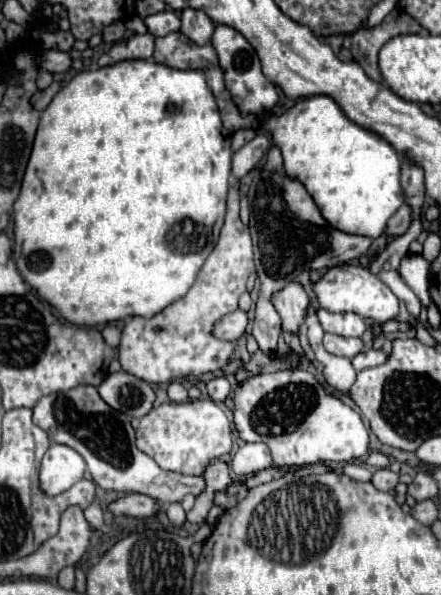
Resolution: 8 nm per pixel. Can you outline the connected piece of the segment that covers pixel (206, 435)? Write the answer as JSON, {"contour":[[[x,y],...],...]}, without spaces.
{"contour":[[[193,399],[185,403],[165,403],[151,409],[145,417],[133,419],[139,451],[153,457],[161,467],[185,475],[199,475],[221,455],[231,453],[231,423],[223,409],[211,399]]]}

